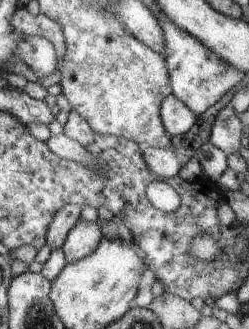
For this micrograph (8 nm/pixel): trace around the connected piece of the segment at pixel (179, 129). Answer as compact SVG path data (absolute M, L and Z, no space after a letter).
M168 95L160 105L160 118L164 128L173 135L183 135L196 122L196 113L177 96Z

